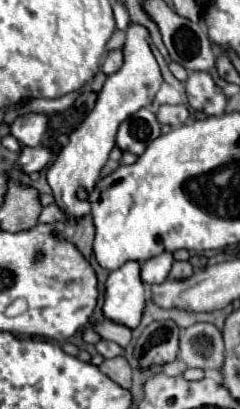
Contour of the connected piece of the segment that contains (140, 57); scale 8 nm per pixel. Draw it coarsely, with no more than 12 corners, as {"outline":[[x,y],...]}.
{"outline":[[131,22],[123,66],[69,136],[47,180],[71,216],[91,192],[119,124],[153,102],[161,70],[149,30]]}

